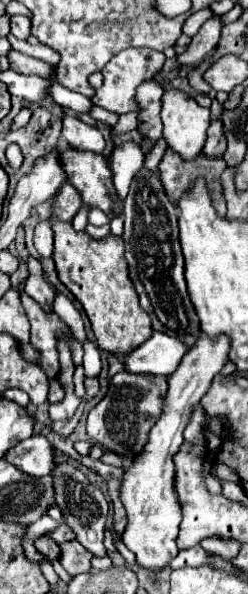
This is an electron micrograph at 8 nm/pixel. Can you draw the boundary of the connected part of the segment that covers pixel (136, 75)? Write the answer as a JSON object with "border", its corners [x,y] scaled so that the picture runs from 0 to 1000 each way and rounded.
{"border":[[[512,81],[512,84],[488,84],[407,118],[415,121],[415,145],[383,152],[383,162],[367,165],[367,172],[383,178],[407,178],[407,182],[423,182],[440,189],[464,189],[464,192],[552,185],[544,148],[569,138],[585,138],[601,131],[625,131],[649,121],[657,104],[665,104],[665,91],[633,88],[633,84],[601,84],[601,81]]]}

